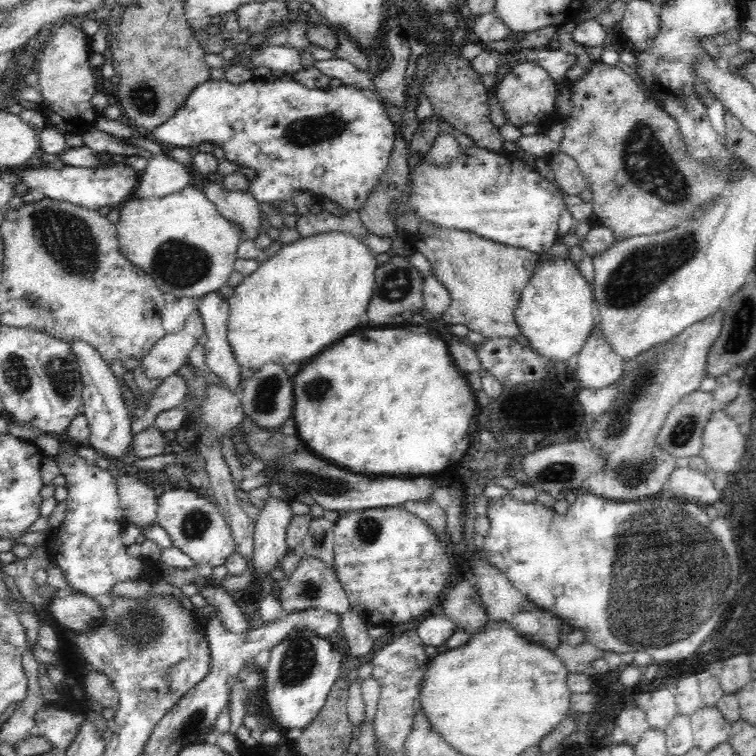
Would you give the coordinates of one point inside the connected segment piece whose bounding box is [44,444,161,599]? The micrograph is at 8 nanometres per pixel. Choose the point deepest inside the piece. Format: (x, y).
(87, 547)

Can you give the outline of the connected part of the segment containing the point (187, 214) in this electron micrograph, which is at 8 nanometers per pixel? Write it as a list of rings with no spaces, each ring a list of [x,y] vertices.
[[[186,186],[176,194],[163,195],[160,198],[129,198],[120,212],[117,223],[120,253],[132,264],[145,270],[152,276],[159,290],[167,297],[200,298],[217,292],[227,285],[238,258],[238,244],[246,239],[242,227],[220,215],[219,208],[203,190],[196,186]]]

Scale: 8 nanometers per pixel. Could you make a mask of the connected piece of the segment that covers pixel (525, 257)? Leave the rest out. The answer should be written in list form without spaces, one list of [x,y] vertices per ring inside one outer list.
[[[421,221],[418,231],[405,235],[405,242],[422,252],[432,264],[432,273],[450,293],[450,304],[440,317],[448,324],[464,324],[469,330],[480,332],[485,338],[520,335],[515,310],[522,291],[532,278],[537,253],[512,246],[486,241],[476,233],[460,229],[445,229]]]

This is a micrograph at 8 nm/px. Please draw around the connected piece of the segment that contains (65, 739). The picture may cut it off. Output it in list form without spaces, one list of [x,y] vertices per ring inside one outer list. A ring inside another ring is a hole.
[[[48,704],[37,712],[33,734],[45,738],[54,748],[66,751],[78,734],[78,728],[80,718],[74,712]]]

